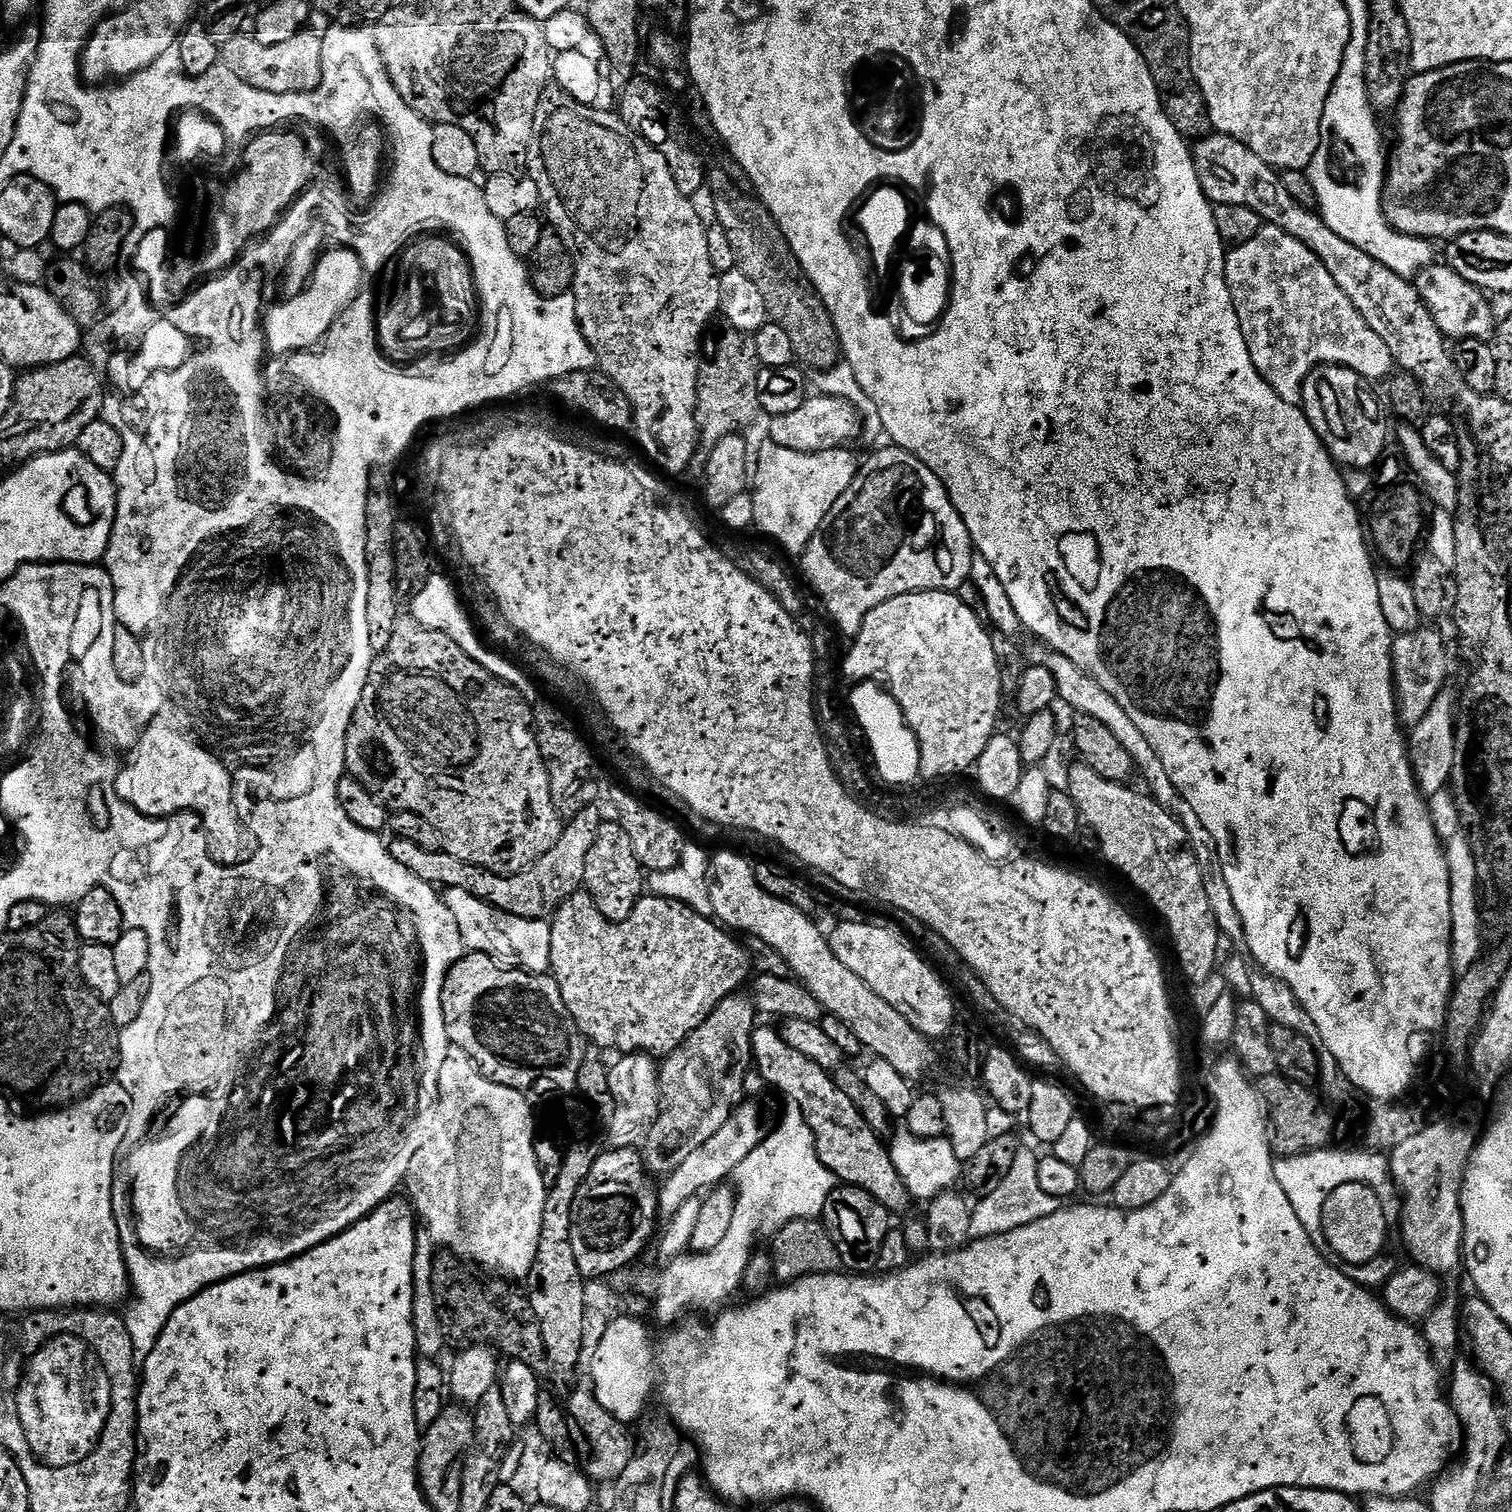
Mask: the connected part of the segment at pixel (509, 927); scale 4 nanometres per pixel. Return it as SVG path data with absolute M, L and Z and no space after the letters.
M449 888L446 901L458 920L468 950L484 952L497 962L506 962L513 970L544 974L552 967L552 925L548 920L527 920L498 910L466 890Z

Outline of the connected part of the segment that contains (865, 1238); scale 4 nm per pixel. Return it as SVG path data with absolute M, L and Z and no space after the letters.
M838 1186L826 1199L822 1223L838 1246L840 1263L849 1273L868 1274L875 1269L878 1250L890 1227L890 1214L866 1190L851 1186Z

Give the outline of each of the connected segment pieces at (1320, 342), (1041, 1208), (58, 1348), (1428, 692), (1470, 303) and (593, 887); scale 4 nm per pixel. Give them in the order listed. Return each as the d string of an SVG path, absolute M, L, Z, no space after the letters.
M1261 227L1250 242L1237 244L1227 253L1224 269L1230 298L1238 314L1238 326L1242 326L1242 338L1246 338L1246 350L1250 350L1250 358L1258 374L1274 390L1274 394L1278 394L1278 398L1299 405L1306 378L1321 364L1340 364L1369 382L1383 381L1393 375L1394 361L1386 342L1370 330L1366 318L1358 314L1354 302L1346 298L1342 286L1334 282L1333 275L1326 270L1318 254L1286 230Z
M1021 1150L1014 1158L1014 1164L1006 1173L1006 1178L998 1190L989 1196L981 1196L975 1201L974 1211L970 1218L970 1234L978 1240L985 1240L988 1236L1001 1236L1007 1232L1018 1230L1030 1222L1038 1222L1038 1218L1046 1218L1062 1207L1062 1202L1046 1190L1042 1190L1042 1182L1038 1182L1038 1166L1040 1165L1037 1153Z
M64 1333L45 1341L28 1361L16 1393L19 1421L40 1462L65 1468L82 1462L105 1430L112 1401L112 1377L84 1340Z
M1421 626L1415 632L1397 635L1392 642L1392 682L1396 689L1396 711L1401 725L1422 722L1430 706L1448 684L1448 648L1432 628Z
M1447 263L1433 264L1425 272L1420 273L1414 283L1420 292L1420 297L1431 310L1438 330L1449 341L1482 340L1488 342L1493 339L1498 327L1498 316L1492 313L1492 304L1488 301L1491 299L1476 285L1466 282L1466 278L1462 278L1453 268L1449 268Z
M619 822L611 823L601 823L598 838L594 838L594 846L590 846L590 854L586 858L584 888L596 904L597 910L606 919L617 924L632 913L641 896L645 895L646 869L638 854L634 854L634 842L630 842L630 834L626 834Z

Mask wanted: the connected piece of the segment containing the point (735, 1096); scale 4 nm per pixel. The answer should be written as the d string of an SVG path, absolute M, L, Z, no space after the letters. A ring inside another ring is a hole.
M733 994L718 1002L716 1009L673 1052L663 1057L658 1068L660 1113L642 1144L644 1167L653 1177L667 1178L694 1150L710 1142L726 1126L741 1103L740 1096L745 1095L744 1079L753 1063L752 1032L757 1026L756 1005L747 995Z

